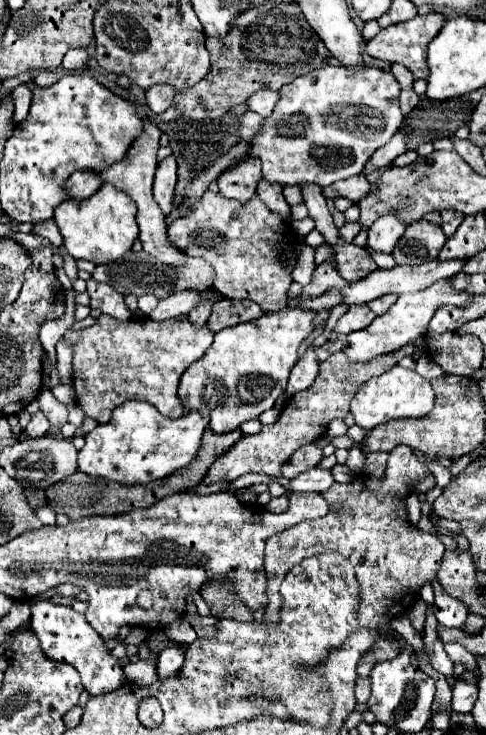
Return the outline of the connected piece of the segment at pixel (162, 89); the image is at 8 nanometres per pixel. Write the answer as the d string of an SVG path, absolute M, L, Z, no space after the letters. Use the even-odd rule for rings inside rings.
M154 85L152 89L146 91L146 99L148 99L148 107L152 109L152 113L162 113L172 105L174 99L174 89L170 85Z

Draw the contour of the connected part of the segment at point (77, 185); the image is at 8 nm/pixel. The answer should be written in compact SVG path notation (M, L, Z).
M76 171L66 181L70 197L92 197L92 193L96 193L102 185L104 181L100 181L100 173L96 171Z

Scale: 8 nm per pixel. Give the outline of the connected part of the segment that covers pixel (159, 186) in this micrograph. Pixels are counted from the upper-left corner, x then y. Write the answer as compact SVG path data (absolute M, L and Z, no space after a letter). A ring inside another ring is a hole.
M174 155L162 159L156 169L154 177L154 201L162 209L164 215L172 211L172 197L174 197L174 187L176 187L176 159Z

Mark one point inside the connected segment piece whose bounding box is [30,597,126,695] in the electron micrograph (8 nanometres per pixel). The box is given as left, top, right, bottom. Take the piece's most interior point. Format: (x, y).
(65, 635)

